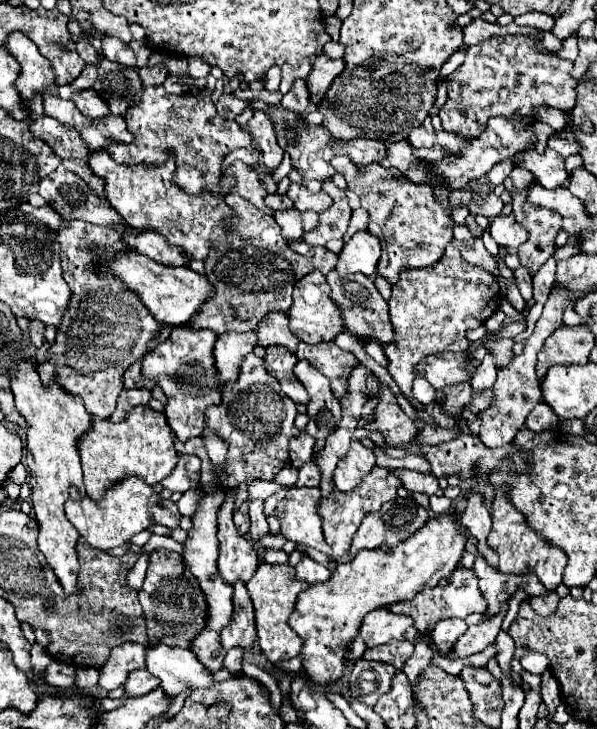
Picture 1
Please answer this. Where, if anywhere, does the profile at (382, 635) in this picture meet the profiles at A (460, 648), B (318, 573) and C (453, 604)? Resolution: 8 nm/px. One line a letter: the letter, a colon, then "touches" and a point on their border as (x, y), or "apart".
A: apart
B: apart
C: touches (408, 616)

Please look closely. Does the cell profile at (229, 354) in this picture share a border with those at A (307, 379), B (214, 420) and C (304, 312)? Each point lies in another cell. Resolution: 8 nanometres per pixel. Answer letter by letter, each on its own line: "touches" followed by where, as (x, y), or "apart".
A: apart
B: touches (238, 368)
C: apart

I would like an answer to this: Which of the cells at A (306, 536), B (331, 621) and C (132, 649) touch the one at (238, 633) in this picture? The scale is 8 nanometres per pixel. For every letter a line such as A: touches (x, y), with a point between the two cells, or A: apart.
A: apart
B: apart
C: apart

